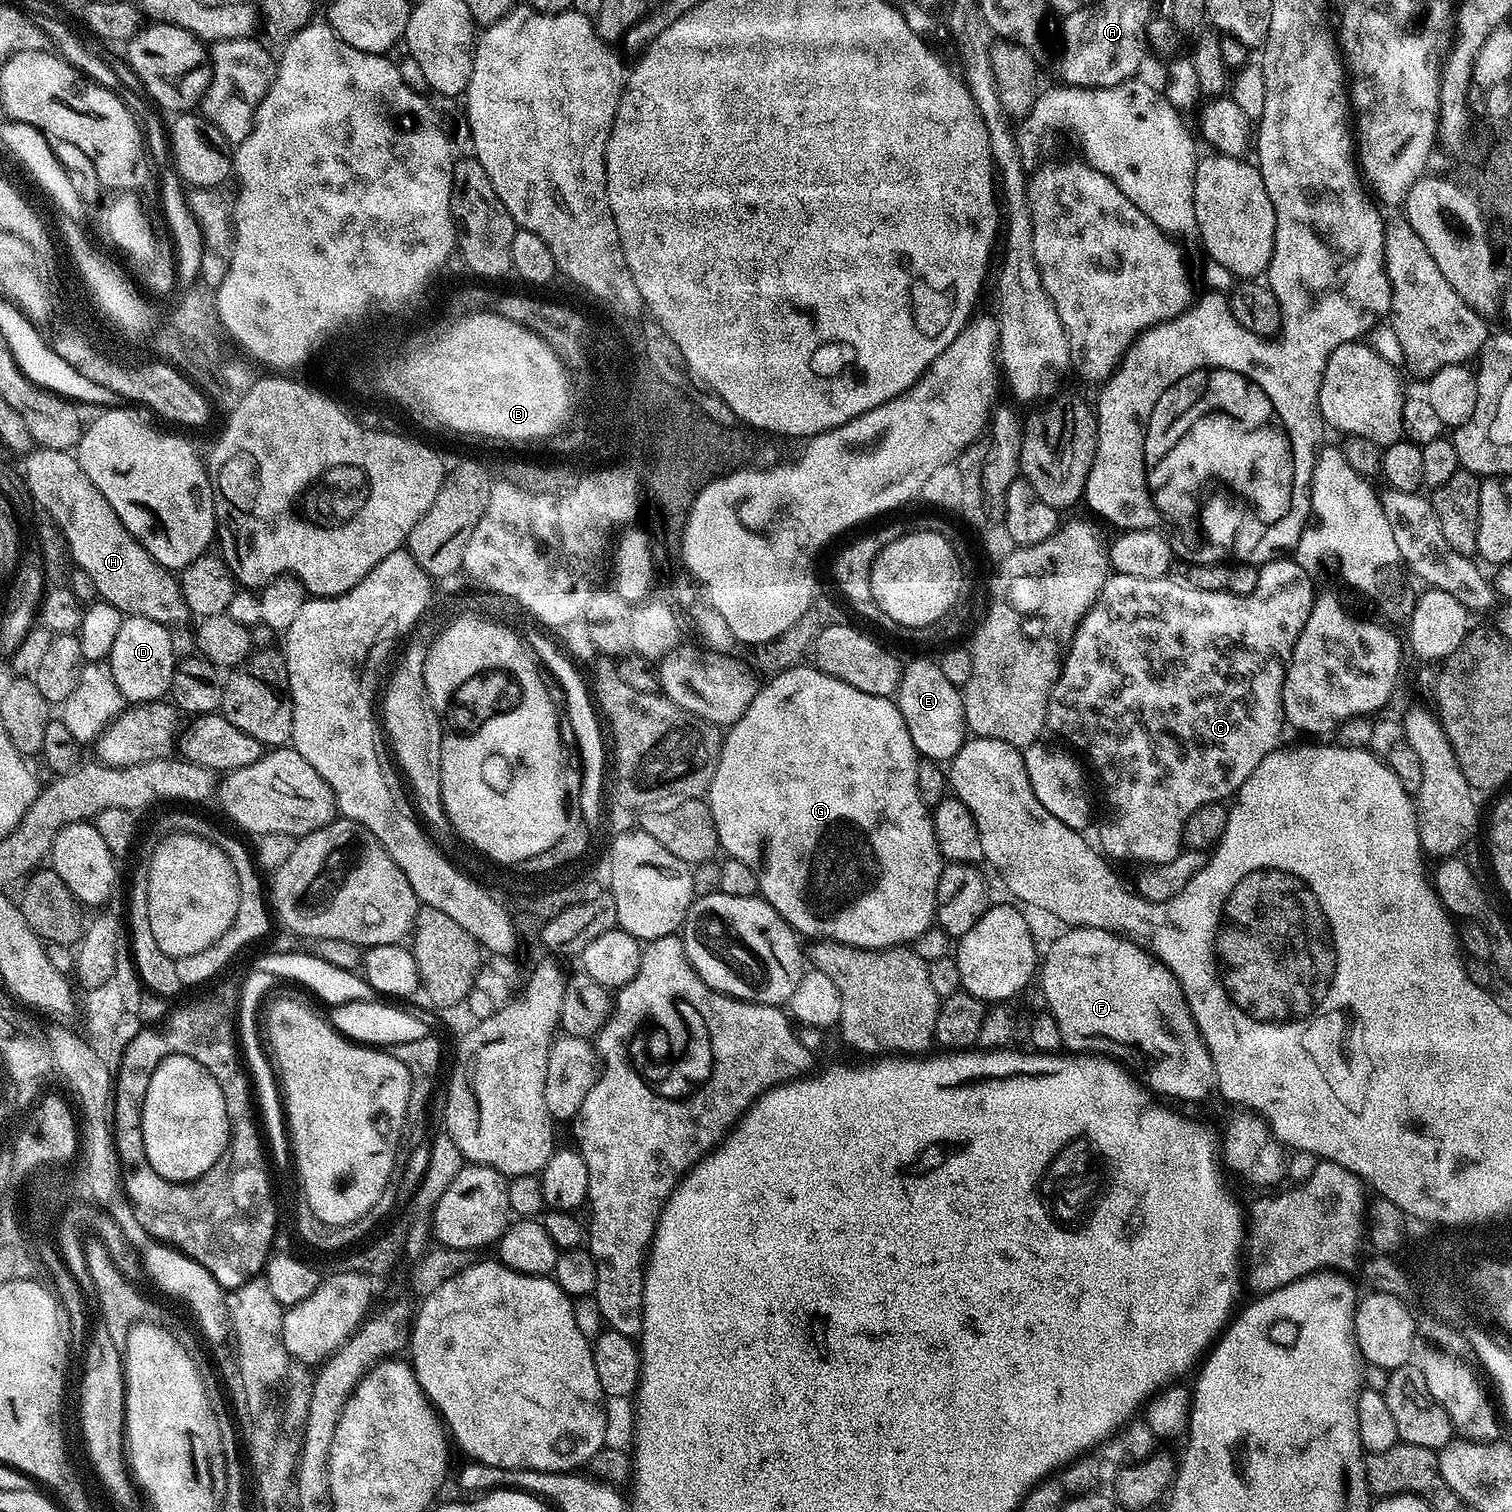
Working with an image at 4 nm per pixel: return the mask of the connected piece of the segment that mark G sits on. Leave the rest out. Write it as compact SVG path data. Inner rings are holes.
M815 666L788 668L777 671L774 676L769 684L765 683L757 690L754 702L746 706L746 714L727 729L720 745L720 761L714 770L712 785L708 787L706 803L718 830L721 849L728 856L738 858L738 862L746 862L746 866L758 874L759 895L774 906L776 913L801 937L813 935L853 944L855 948L911 945L922 930L933 927L938 878L946 861L938 850L929 805L924 804L922 794L918 794L918 753L899 708L889 697L854 690L854 686L821 672Z

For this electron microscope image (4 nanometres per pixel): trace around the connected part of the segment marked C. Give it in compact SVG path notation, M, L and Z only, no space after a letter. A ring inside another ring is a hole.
M1292 558L1270 560L1259 565L1259 570L1258 586L1254 586L1254 590L1245 596L1235 596L1230 590L1211 592L1192 589L1185 582L1172 580L1173 578L1133 578L1130 574L1112 574L1102 586L1090 611L1076 627L1060 666L1060 677L1056 679L1056 685L1052 687L1048 699L1046 728L1049 733L1057 732L1062 739L1069 740L1077 753L1085 752L1092 759L1092 764L1104 783L1104 796L1108 799L1108 821L1100 832L1099 847L1105 857L1113 861L1137 860L1140 866L1170 862L1182 851L1186 818L1190 818L1190 814L1194 814L1198 806L1227 801L1227 796L1228 799L1235 797L1242 782L1246 782L1246 778L1254 774L1258 762L1262 762L1266 754L1281 747L1280 735L1286 729L1282 706L1284 670L1298 642L1298 634L1302 634L1302 626L1306 626L1306 618L1310 618L1314 599L1314 576L1313 573L1302 570L1302 566L1298 566Z

